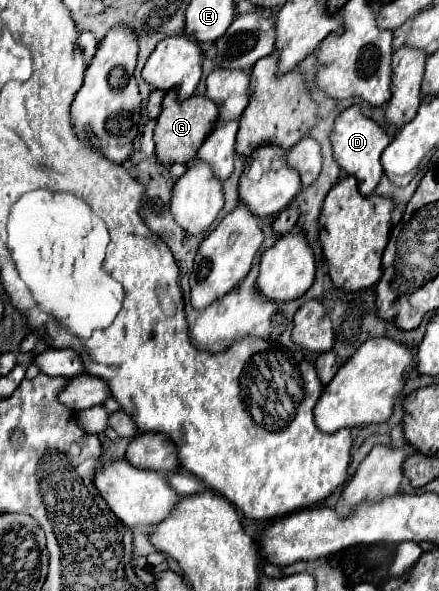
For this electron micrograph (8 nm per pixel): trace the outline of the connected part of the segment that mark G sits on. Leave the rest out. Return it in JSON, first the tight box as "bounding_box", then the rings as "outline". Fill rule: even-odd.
{"bounding_box":[155,90,219,164],"outline":[[[169,90],[163,98],[163,108],[155,126],[155,144],[157,144],[157,160],[163,164],[187,164],[197,156],[199,146],[207,138],[207,134],[215,128],[219,118],[219,108],[205,96],[191,96],[187,100],[179,100],[175,90]]]}

